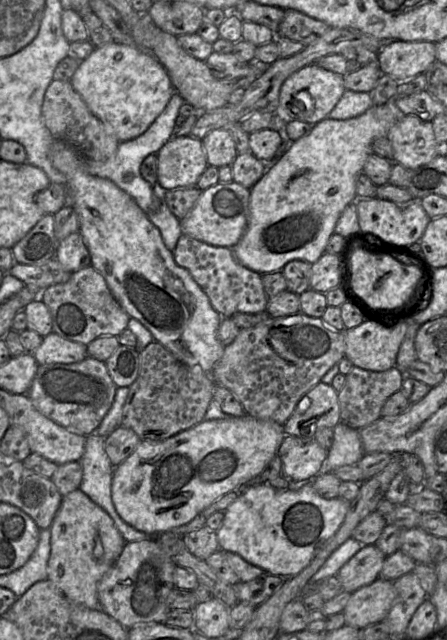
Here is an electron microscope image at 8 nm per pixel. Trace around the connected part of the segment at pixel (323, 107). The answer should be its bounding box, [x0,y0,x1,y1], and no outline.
[277,63,345,125]

